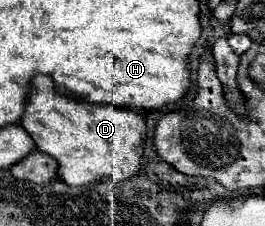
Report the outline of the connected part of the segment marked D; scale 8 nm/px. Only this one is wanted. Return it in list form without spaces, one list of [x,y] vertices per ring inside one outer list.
[[[38,75],[32,81],[32,95],[20,125],[30,133],[40,151],[52,155],[60,163],[58,175],[68,185],[86,187],[100,179],[120,183],[140,175],[146,123],[138,111],[68,99],[54,91],[54,83],[48,75]]]

